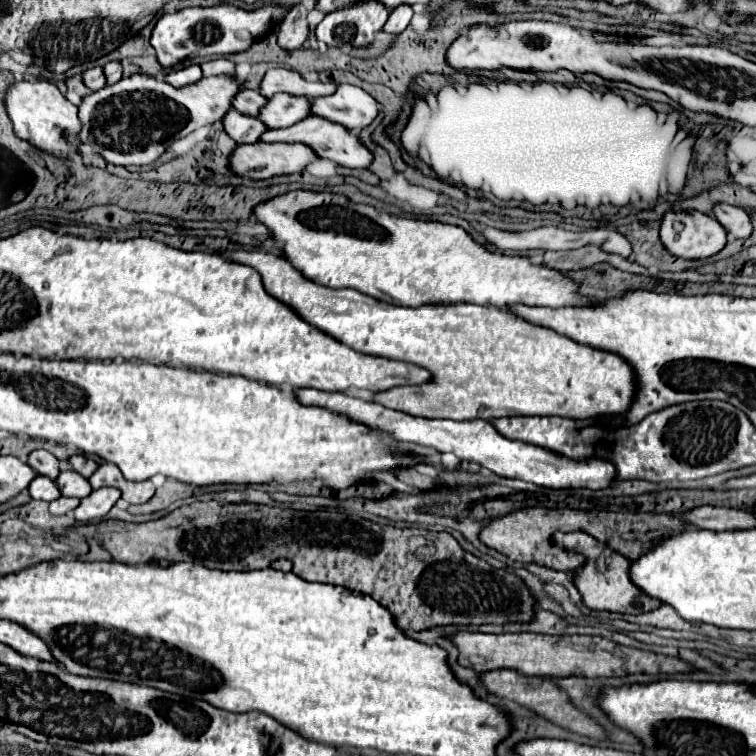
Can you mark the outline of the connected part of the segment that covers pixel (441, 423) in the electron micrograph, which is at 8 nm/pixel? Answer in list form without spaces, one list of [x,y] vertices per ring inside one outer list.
[[[368,403],[368,407],[370,407],[368,417],[362,419],[364,425],[380,429],[380,431],[388,433],[390,437],[394,437],[396,441],[434,447],[440,453],[454,453],[456,457],[478,463],[478,465],[490,469],[492,473],[496,473],[500,477],[520,479],[520,481],[528,481],[528,483],[552,487],[552,489],[584,487],[584,489],[592,489],[592,491],[606,489],[616,479],[616,467],[606,459],[588,457],[588,459],[582,459],[582,461],[574,461],[574,459],[568,459],[560,453],[554,453],[554,451],[548,451],[548,449],[542,449],[542,447],[536,447],[536,445],[528,445],[528,443],[522,443],[522,441],[510,441],[510,439],[502,437],[494,429],[494,425],[488,423],[488,421],[422,419],[422,417],[412,417],[408,413],[402,413],[402,411],[386,409],[378,403]]]

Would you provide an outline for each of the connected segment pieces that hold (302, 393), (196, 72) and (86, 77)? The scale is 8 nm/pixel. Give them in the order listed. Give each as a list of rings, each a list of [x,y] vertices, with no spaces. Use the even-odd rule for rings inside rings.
[[[300,389],[296,395],[298,395],[300,401],[304,401],[306,405],[324,405],[326,409],[330,409],[330,393],[328,393],[328,391]]]
[[[190,65],[186,69],[180,69],[180,71],[172,71],[166,75],[166,83],[170,83],[172,87],[184,87],[184,85],[192,85],[196,81],[202,79],[202,73],[200,73],[200,65]]]
[[[94,67],[94,69],[88,69],[84,75],[82,75],[82,81],[88,89],[92,91],[98,91],[106,85],[106,77],[104,77],[104,71],[100,67]]]

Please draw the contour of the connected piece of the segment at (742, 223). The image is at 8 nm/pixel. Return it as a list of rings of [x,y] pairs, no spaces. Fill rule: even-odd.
[[[718,203],[712,209],[712,215],[720,221],[720,225],[728,231],[730,237],[746,239],[752,233],[752,223],[748,213],[742,207],[734,207],[728,203]]]

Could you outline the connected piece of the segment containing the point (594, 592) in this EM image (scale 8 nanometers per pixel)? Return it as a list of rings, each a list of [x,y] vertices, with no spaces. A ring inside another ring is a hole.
[[[580,531],[568,533],[568,535],[560,533],[560,537],[556,537],[556,541],[560,541],[560,545],[564,545],[566,549],[576,549],[578,553],[584,553],[588,557],[584,569],[576,571],[576,585],[582,593],[582,599],[584,599],[586,607],[614,611],[614,613],[640,615],[640,613],[654,611],[662,605],[662,601],[646,595],[642,589],[636,589],[636,585],[632,585],[632,579],[630,579],[632,561],[626,559],[624,555],[616,553],[608,545],[598,543],[594,537],[588,537],[588,533],[580,533]]]

